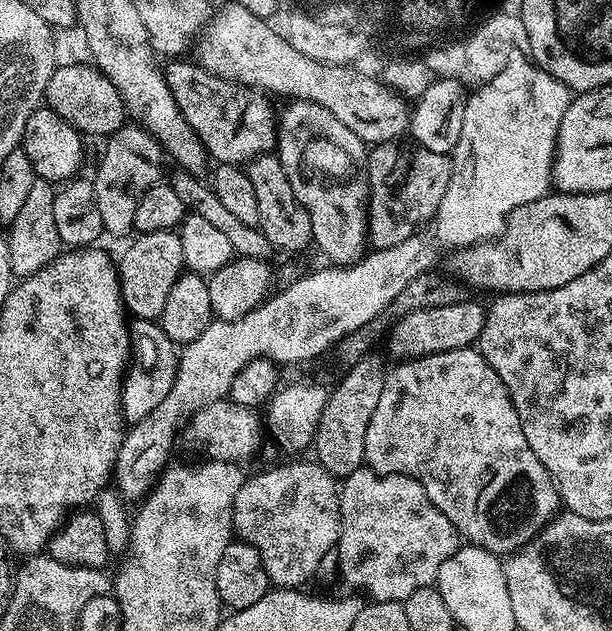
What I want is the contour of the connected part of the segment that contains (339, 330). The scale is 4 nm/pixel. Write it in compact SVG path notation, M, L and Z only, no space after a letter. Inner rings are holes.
M513 55L510 63L506 63L503 71L498 71L494 79L473 89L476 90L468 93L466 112L462 115L462 135L458 135L458 143L450 154L450 187L446 187L446 195L442 195L442 203L438 203L438 211L427 228L413 233L410 239L394 247L365 252L353 265L324 267L328 269L320 269L317 273L305 272L296 283L280 292L273 292L264 304L247 312L241 319L213 320L206 331L198 335L198 339L183 346L178 353L176 378L170 387L170 395L166 395L166 399L162 399L162 403L158 403L158 407L146 415L146 419L135 422L125 432L124 442L120 444L114 485L121 497L140 499L151 490L169 464L168 456L172 453L172 444L176 439L178 441L178 434L199 409L228 397L234 375L238 375L246 363L259 357L277 365L300 363L326 350L329 352L346 335L385 312L389 303L406 291L406 283L414 283L414 279L422 274L435 270L440 249L459 251L483 241L494 241L506 227L508 216L518 207L548 196L554 185L552 160L556 157L558 127L562 115L566 115L566 107L570 107L573 90L525 55Z

